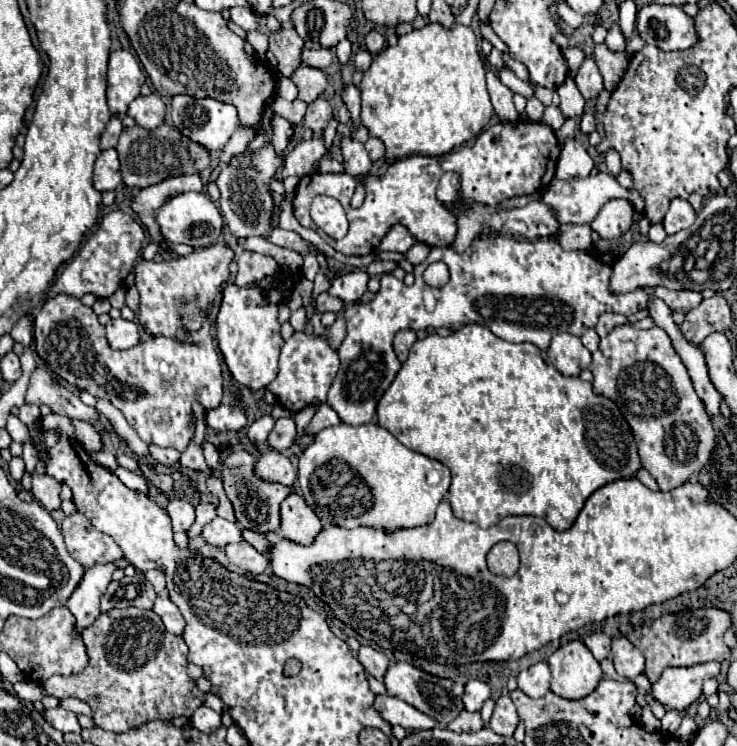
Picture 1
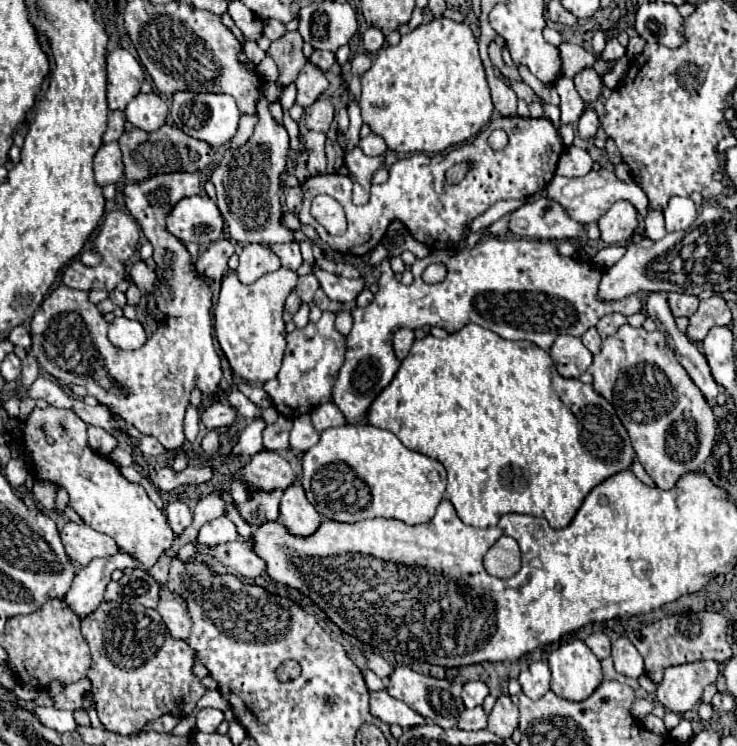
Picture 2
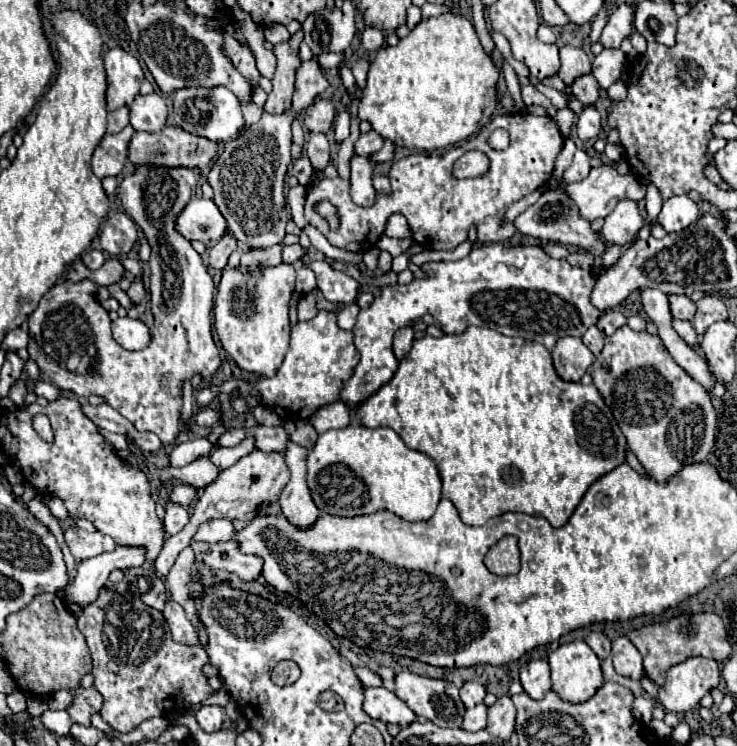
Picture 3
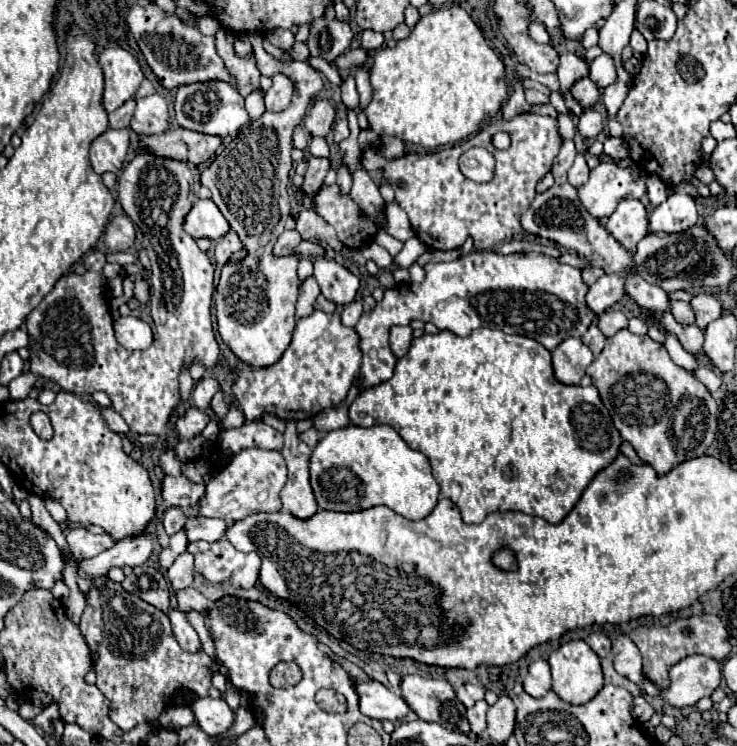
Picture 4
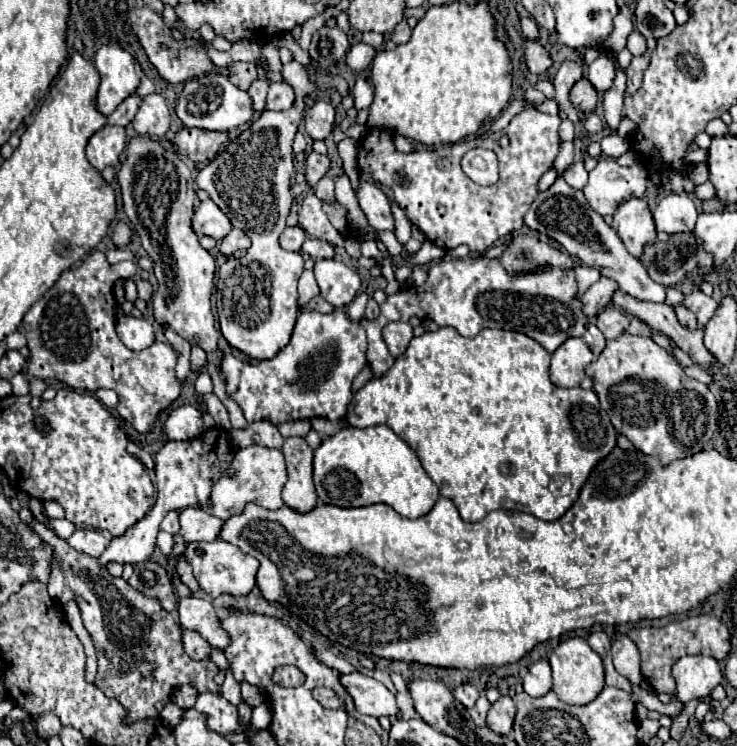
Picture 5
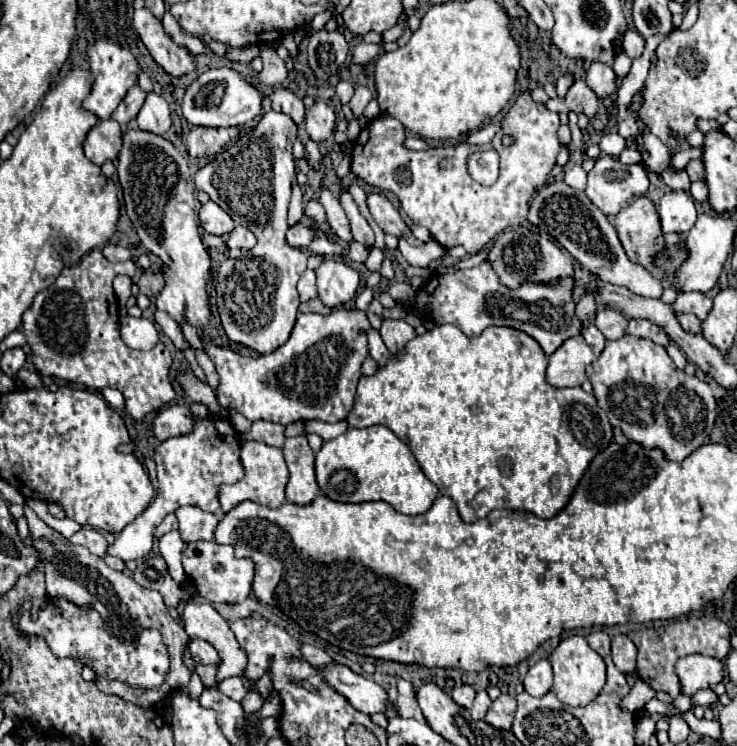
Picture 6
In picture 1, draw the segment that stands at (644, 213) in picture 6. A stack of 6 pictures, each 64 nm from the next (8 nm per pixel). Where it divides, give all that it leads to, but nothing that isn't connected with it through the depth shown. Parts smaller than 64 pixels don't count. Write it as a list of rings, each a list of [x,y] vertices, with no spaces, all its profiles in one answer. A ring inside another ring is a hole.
[[[610,200],[596,220],[590,224],[592,230],[600,234],[602,240],[618,240],[622,238],[634,222],[634,208],[628,200]]]

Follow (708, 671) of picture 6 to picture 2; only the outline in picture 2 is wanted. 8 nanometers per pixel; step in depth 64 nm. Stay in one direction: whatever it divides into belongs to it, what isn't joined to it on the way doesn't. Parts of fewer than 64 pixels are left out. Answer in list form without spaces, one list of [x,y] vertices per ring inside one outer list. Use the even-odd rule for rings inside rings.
[[[696,660],[692,664],[672,666],[664,672],[662,684],[658,684],[656,696],[666,710],[676,714],[692,710],[708,684],[718,678],[718,664],[714,660]]]

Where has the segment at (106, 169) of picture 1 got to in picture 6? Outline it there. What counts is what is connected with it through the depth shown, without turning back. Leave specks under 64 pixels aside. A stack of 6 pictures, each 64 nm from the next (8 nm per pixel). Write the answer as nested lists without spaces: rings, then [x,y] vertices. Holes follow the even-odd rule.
[[[100,120],[84,140],[84,154],[94,164],[102,164],[104,160],[116,160],[122,146],[122,130],[116,120]]]

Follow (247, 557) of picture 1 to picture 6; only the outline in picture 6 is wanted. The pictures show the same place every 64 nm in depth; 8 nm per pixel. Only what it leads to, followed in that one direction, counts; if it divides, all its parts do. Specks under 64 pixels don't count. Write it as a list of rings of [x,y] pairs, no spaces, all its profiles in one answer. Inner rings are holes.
[[[190,542],[182,552],[184,572],[202,598],[210,604],[240,604],[250,596],[254,578],[254,562],[248,558],[236,558],[230,546],[216,542]]]

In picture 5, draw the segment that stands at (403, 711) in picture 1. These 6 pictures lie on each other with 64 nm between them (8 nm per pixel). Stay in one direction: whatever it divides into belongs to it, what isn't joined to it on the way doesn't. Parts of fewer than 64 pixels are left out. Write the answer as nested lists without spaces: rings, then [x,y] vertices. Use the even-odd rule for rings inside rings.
[[[352,672],[352,674],[342,674],[340,684],[352,696],[354,706],[360,714],[368,714],[374,718],[398,714],[398,704],[394,694],[374,678],[368,678],[360,672]]]

